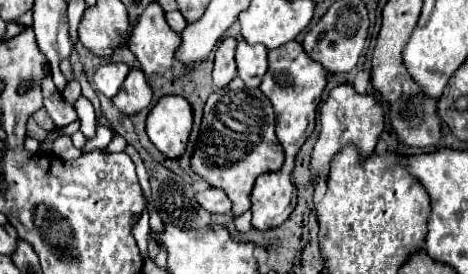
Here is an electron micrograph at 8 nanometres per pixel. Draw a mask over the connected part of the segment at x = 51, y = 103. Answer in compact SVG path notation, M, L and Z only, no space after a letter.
M46 74L44 82L42 82L42 98L44 98L44 108L56 126L66 126L78 118L76 110L64 102L64 98L62 98L60 90L54 86L50 74Z

